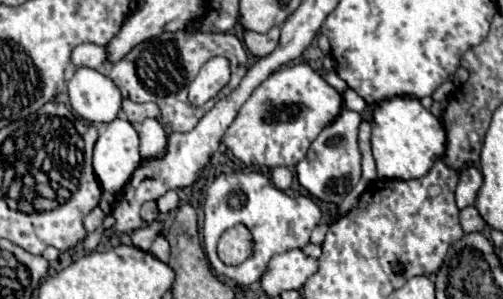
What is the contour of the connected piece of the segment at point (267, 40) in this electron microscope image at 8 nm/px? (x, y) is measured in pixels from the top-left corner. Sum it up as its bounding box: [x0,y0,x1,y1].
[244,26,280,56]

